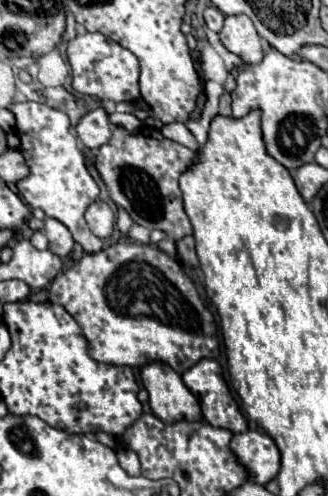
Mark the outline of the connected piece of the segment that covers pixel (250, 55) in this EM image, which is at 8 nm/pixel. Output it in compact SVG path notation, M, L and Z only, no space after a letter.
M227 16L219 36L225 48L239 54L247 64L255 64L263 58L261 38L247 16Z

